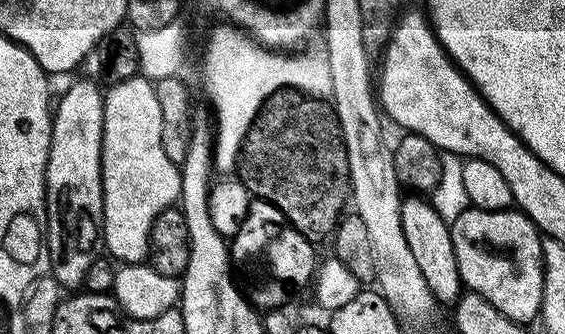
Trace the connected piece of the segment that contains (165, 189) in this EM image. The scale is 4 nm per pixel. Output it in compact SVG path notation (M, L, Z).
M141 76L132 80L124 80L120 84L110 86L105 91L106 107L104 108L104 132L102 136L128 136L130 144L102 144L102 150L132 150L132 158L120 158L122 170L126 170L126 162L138 164L138 178L102 178L102 227L104 228L105 253L111 254L122 264L142 264L150 253L150 229L160 216L160 212L171 209L179 201L182 193L182 171L179 163L168 160L164 152L164 144L160 144L160 100L156 100L154 82Z

